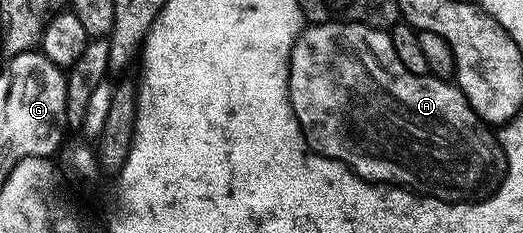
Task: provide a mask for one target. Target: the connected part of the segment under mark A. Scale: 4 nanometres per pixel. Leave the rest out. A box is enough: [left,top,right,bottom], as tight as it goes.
[288,21,505,203]

